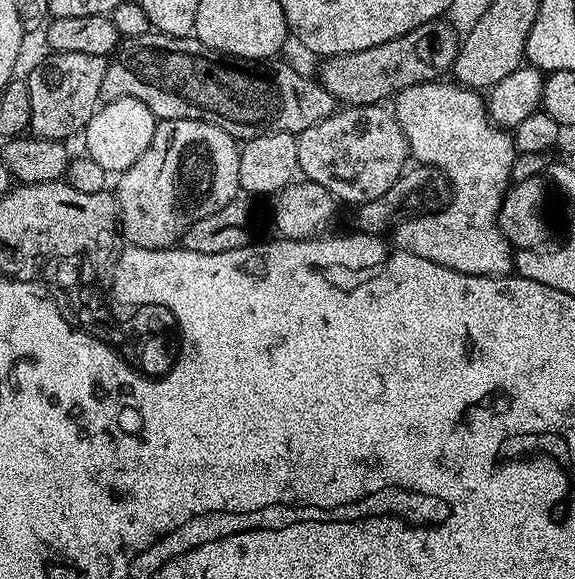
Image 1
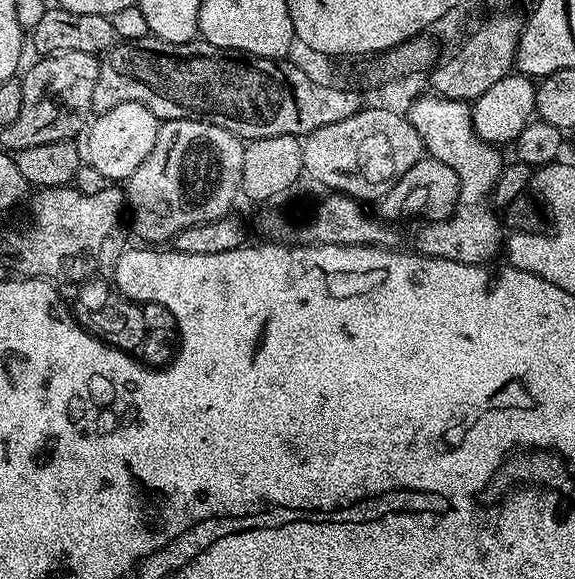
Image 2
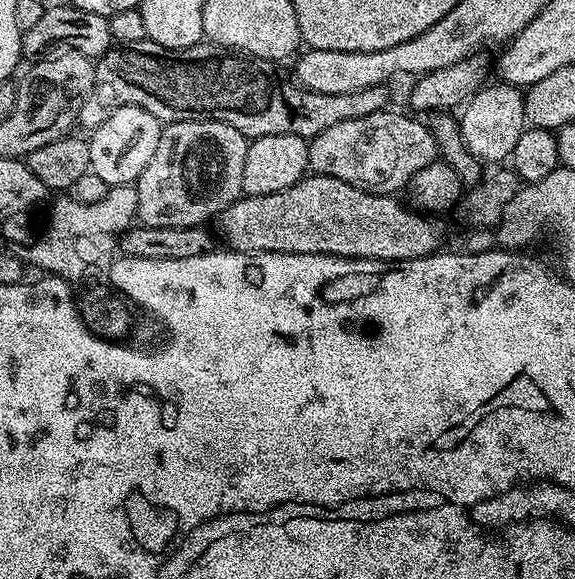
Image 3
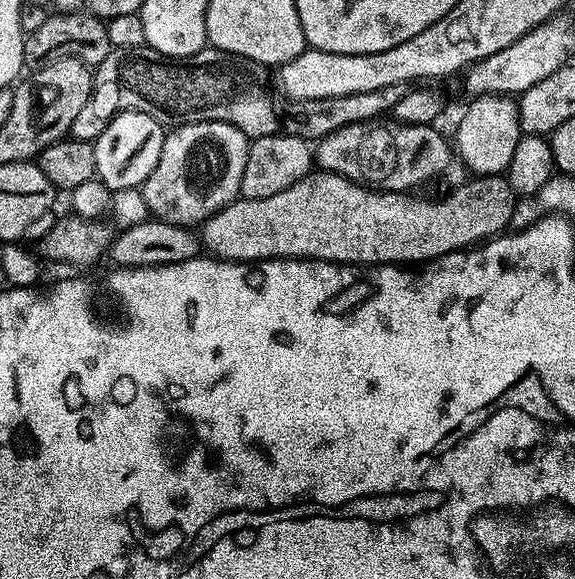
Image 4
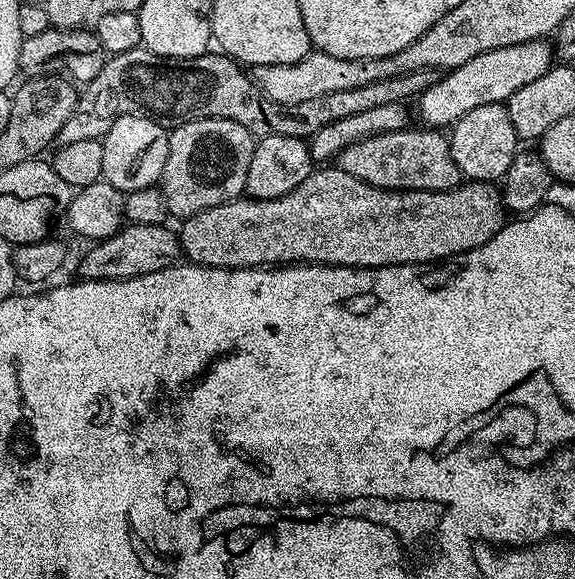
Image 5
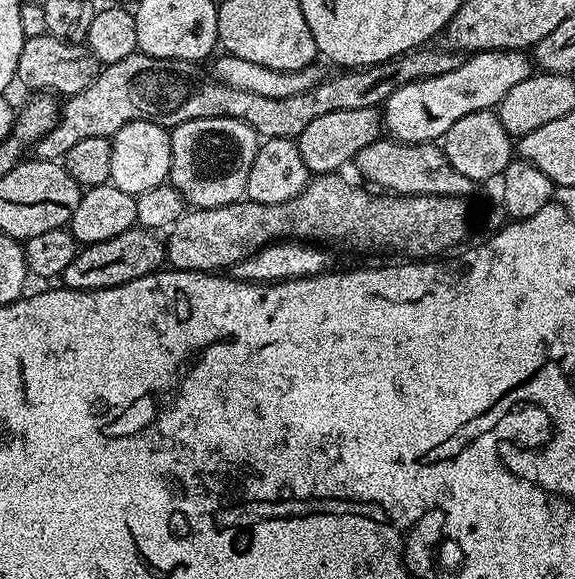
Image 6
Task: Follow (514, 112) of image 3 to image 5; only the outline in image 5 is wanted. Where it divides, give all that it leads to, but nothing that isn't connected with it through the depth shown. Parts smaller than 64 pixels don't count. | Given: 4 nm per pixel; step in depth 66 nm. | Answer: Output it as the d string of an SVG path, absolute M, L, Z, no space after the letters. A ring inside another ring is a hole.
M487 104L470 110L470 114L451 125L448 145L461 177L469 181L496 182L504 177L506 170L510 170L510 162L514 162L518 137L507 107L504 104Z

